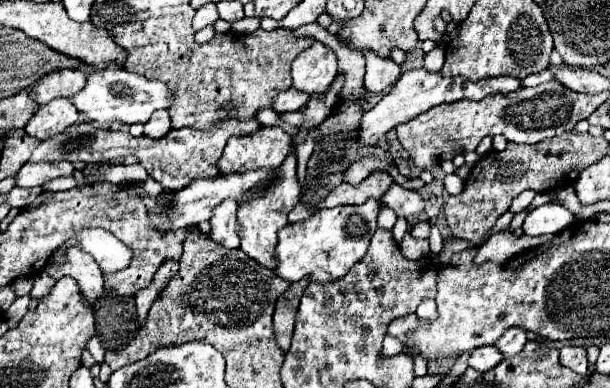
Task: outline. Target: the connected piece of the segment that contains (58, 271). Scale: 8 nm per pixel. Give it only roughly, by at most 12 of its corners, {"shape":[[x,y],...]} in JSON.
{"shape":[[68,245],[66,263],[46,267],[52,279],[74,277],[94,305],[104,295],[102,271],[90,253]]}

